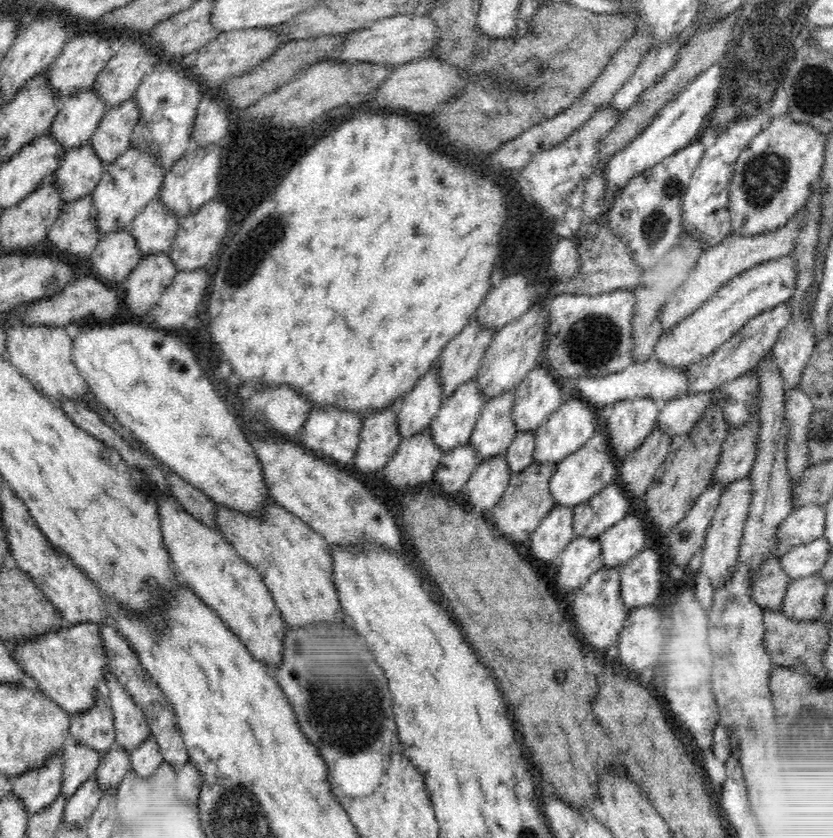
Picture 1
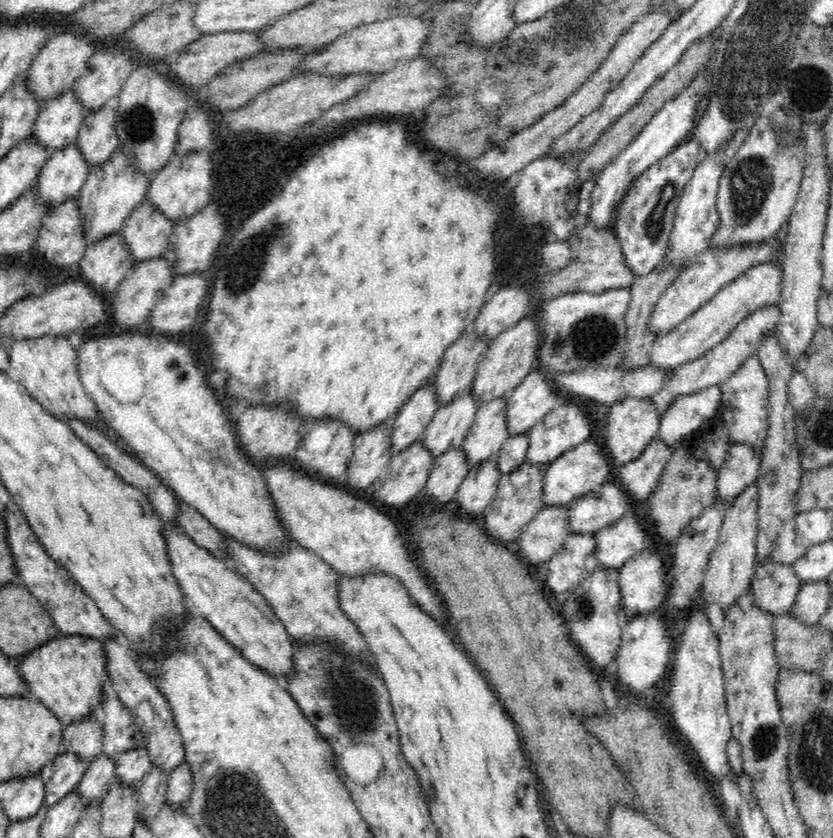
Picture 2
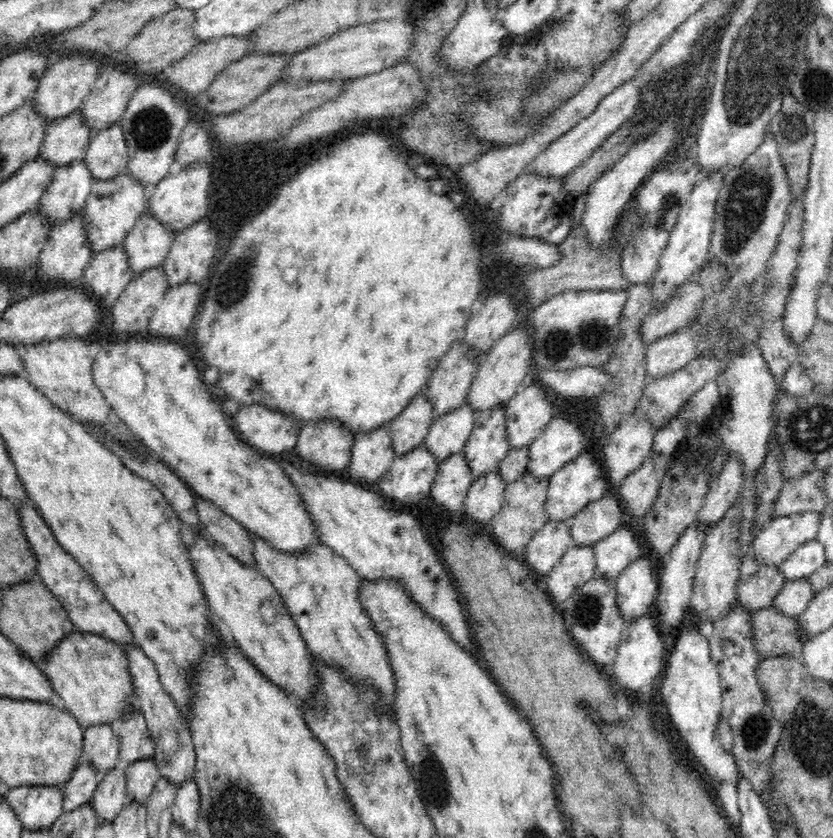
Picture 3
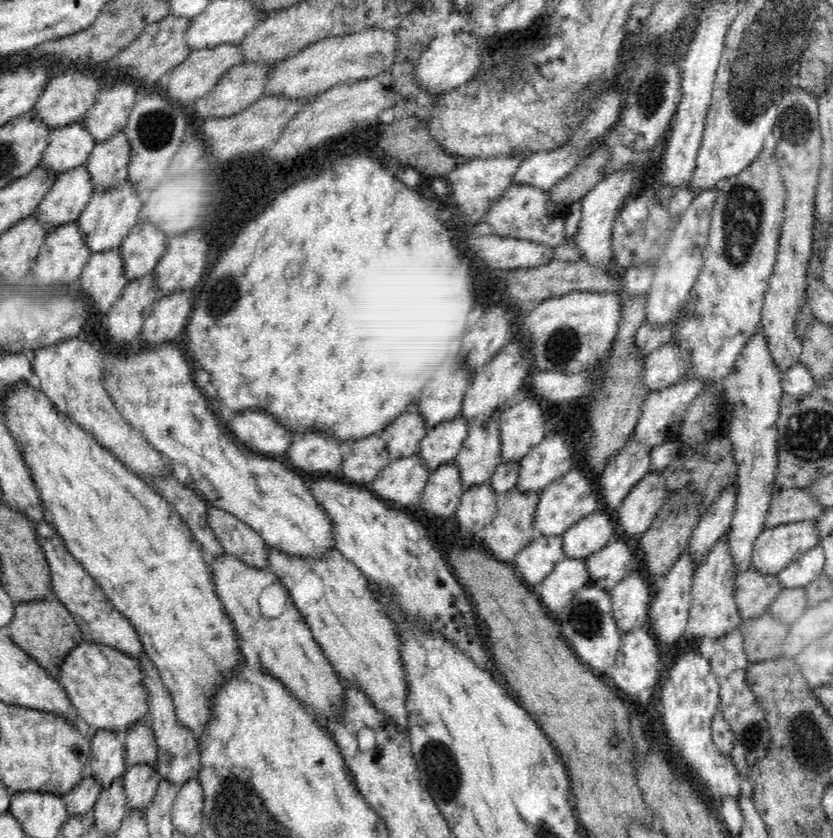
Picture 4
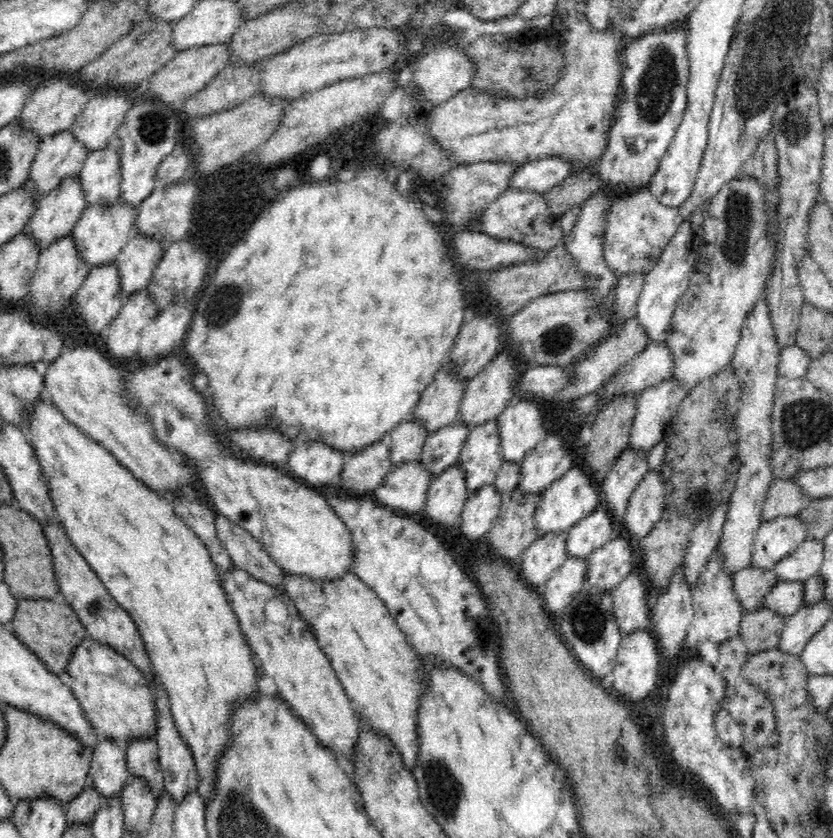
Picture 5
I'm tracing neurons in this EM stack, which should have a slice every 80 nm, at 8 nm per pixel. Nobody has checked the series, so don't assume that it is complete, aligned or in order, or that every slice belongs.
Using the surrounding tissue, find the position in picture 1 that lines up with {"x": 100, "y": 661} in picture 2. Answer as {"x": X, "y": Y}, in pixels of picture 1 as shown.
{"x": 111, "y": 656}

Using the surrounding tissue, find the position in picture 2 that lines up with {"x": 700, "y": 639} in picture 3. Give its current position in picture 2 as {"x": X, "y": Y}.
{"x": 709, "y": 645}

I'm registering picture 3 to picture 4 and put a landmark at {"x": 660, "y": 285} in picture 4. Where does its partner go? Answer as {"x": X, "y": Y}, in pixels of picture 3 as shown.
{"x": 657, "y": 281}

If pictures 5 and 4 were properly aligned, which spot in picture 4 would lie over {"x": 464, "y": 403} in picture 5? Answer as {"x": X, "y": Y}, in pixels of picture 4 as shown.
{"x": 462, "y": 406}

